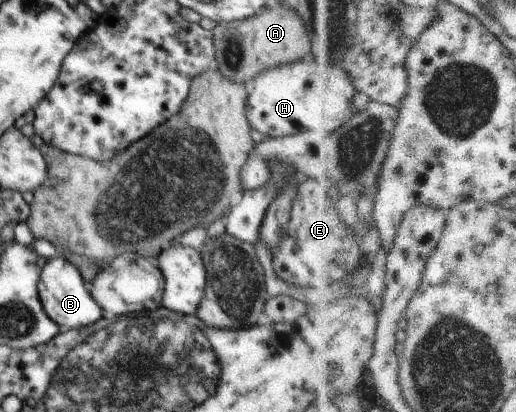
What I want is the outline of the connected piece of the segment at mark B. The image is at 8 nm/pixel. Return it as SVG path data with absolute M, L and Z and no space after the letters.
M63 257L46 259L37 285L42 307L61 330L89 326L100 320L102 309L96 304L88 287L88 283L84 282L78 268Z

